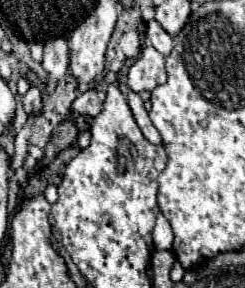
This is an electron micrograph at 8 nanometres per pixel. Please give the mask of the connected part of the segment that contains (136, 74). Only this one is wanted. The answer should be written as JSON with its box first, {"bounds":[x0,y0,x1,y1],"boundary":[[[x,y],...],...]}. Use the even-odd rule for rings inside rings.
{"bounds":[127,45,167,93],"boundary":[[[145,45],[141,57],[129,67],[127,87],[135,93],[141,93],[153,91],[157,85],[163,85],[165,81],[167,81],[165,57],[153,45]]]}

